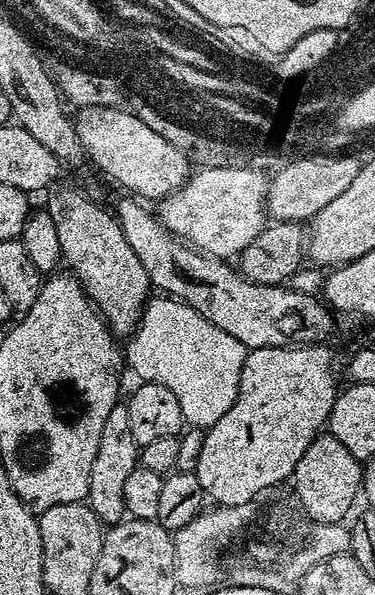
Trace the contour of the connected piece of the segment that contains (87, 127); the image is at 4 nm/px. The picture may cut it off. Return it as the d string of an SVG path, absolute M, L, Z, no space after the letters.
M90 107L81 109L77 114L79 116L74 120L74 129L78 131L78 141L82 144L85 159L91 160L104 175L111 176L120 187L127 188L127 193L146 202L161 202L165 196L171 196L177 188L182 187L191 175L192 166L186 161L184 154L180 154L180 150L176 150L172 142L160 138L156 130L144 126L144 122L140 122L140 118L135 116L133 111Z

